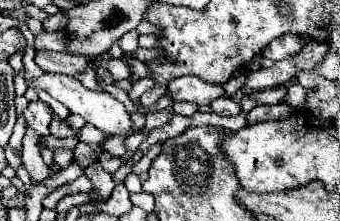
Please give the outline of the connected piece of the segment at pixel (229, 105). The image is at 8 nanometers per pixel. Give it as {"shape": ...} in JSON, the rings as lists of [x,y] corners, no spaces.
{"shape":[[[218,97],[216,101],[212,101],[212,109],[214,109],[214,113],[218,113],[218,115],[226,115],[226,117],[232,117],[232,115],[238,115],[240,113],[240,105],[234,101],[234,99],[230,99],[230,97]]]}

